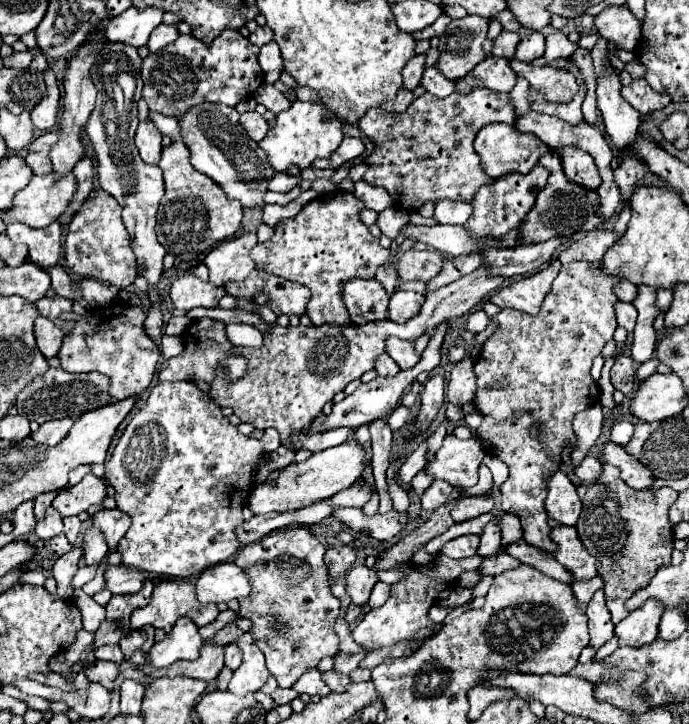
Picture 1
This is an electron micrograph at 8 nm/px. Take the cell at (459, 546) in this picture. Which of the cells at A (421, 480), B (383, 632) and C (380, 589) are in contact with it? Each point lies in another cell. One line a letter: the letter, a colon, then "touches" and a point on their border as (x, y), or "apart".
A: apart
B: touches (456, 558)
C: apart

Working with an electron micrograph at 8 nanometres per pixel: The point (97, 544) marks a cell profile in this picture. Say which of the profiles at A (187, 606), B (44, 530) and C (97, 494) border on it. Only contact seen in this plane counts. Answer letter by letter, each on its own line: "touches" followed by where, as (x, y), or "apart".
A: apart
B: apart
C: apart

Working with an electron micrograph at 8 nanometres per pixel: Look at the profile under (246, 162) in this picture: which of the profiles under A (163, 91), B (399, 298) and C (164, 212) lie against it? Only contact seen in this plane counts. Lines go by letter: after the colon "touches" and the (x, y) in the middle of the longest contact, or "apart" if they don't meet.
A: touches (206, 101)
B: apart
C: touches (208, 176)

